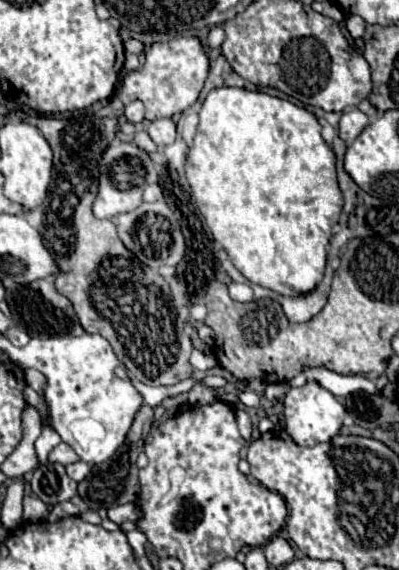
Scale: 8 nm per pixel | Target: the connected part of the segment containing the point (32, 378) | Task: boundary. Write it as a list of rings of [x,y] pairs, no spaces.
[[[25,369],[25,380],[35,392],[39,392],[39,394],[43,394],[45,392],[45,388],[47,388],[47,380],[45,380],[45,376],[35,369]]]

